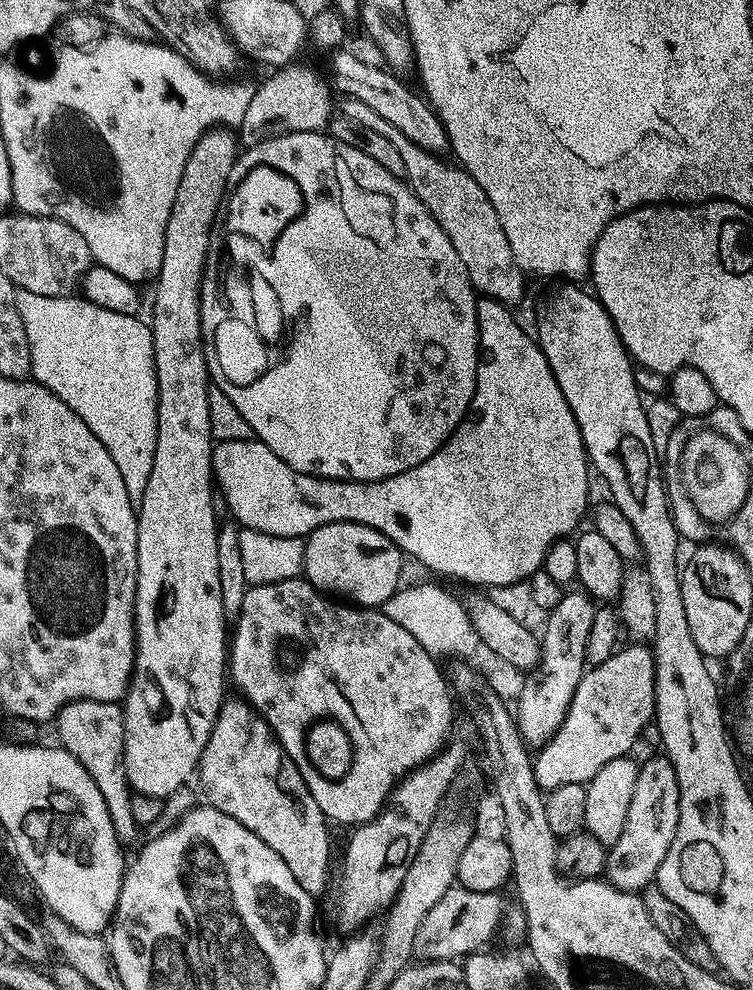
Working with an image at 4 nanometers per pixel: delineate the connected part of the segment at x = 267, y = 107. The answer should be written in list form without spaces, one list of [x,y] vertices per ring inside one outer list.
[[[300,63],[284,65],[255,87],[254,97],[238,125],[238,140],[243,147],[249,148],[286,133],[321,131],[329,125],[334,114],[330,90],[320,73]]]

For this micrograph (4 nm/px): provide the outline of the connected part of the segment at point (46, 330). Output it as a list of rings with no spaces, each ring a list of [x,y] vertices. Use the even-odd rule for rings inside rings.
[[[20,290],[16,292],[16,305],[26,330],[33,379],[66,402],[86,422],[114,458],[126,482],[128,496],[138,500],[149,480],[156,447],[157,374],[151,327],[140,321],[139,317],[118,314],[117,311],[90,303],[82,296],[77,299],[71,295],[44,297]]]

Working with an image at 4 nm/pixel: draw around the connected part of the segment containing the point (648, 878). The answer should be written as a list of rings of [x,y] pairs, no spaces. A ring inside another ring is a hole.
[[[652,756],[645,764],[641,763],[639,769],[638,782],[634,782],[634,798],[630,798],[630,810],[626,810],[626,826],[622,826],[618,842],[608,848],[608,861],[603,871],[609,884],[637,894],[655,881],[662,858],[666,858],[666,850],[670,850],[670,842],[674,842],[680,813],[678,778],[667,756]]]

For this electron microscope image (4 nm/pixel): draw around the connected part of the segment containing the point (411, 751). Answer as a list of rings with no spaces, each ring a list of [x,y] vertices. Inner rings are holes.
[[[297,578],[251,585],[242,598],[242,606],[239,612],[235,613],[234,620],[236,620],[236,629],[233,627],[230,632],[230,647],[226,665],[231,683],[232,680],[236,683],[236,688],[240,691],[237,693],[247,700],[264,717],[264,721],[272,727],[272,733],[284,747],[286,754],[294,762],[294,766],[298,766],[310,794],[314,794],[314,802],[318,802],[322,814],[329,821],[337,820],[340,824],[357,826],[374,819],[383,810],[392,789],[399,781],[412,769],[427,763],[445,747],[446,741],[449,739],[448,731],[452,728],[452,704],[454,705],[454,696],[450,691],[445,673],[436,665],[439,664],[437,657],[422,650],[422,646],[418,646],[418,638],[414,638],[414,634],[409,634],[407,630],[402,630],[402,626],[398,626],[398,622],[390,622],[390,618],[386,618],[384,611],[337,602],[335,599],[321,594],[307,580]],[[324,760],[328,760],[328,768],[332,772],[324,772]]]

